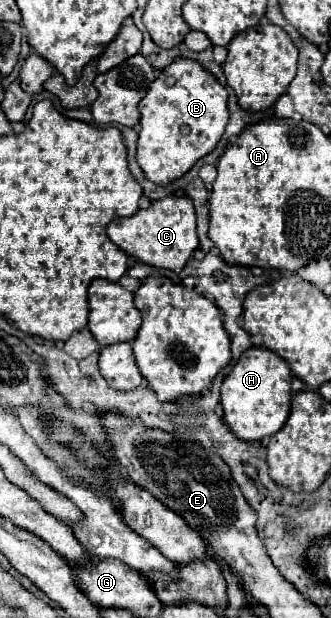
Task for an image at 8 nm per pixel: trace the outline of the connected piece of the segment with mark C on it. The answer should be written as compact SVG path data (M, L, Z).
M167 195L159 201L153 201L147 209L139 209L131 217L113 219L107 227L107 235L115 245L119 245L137 261L179 273L199 245L195 225L195 207L191 199Z

